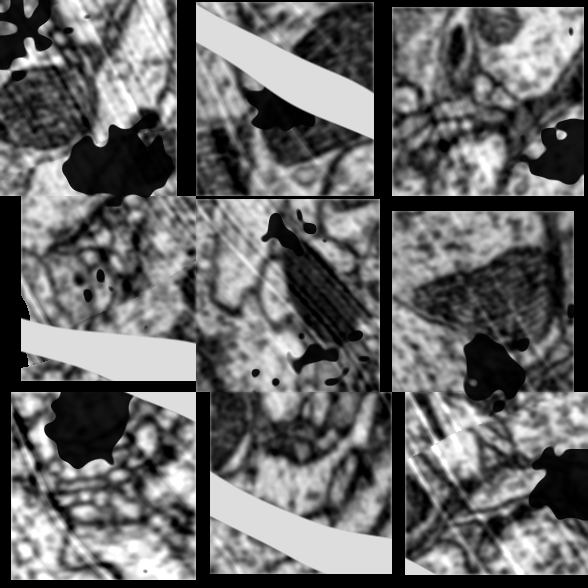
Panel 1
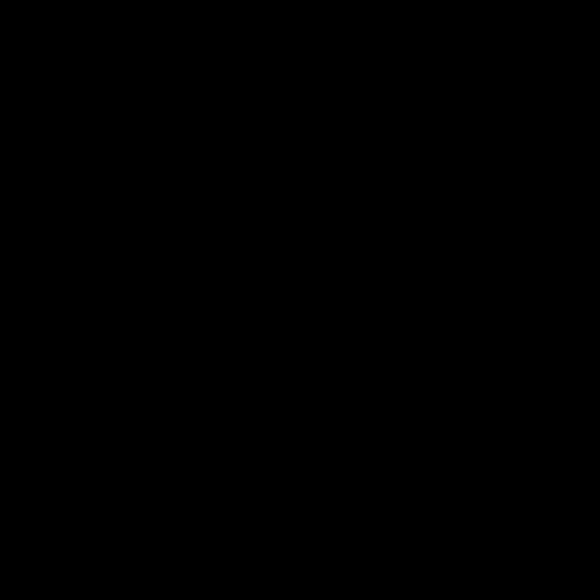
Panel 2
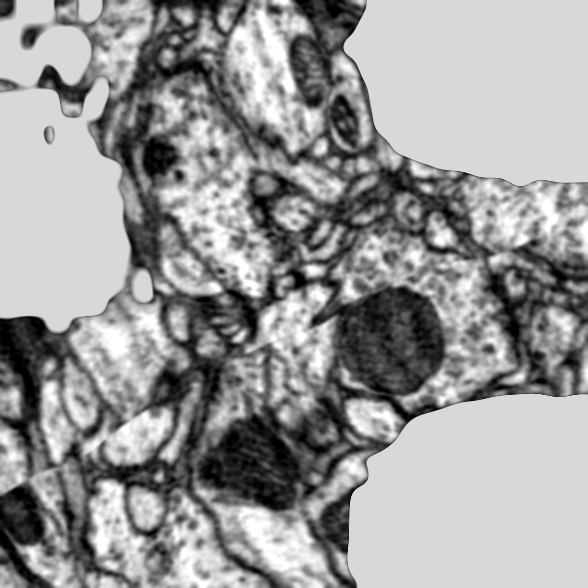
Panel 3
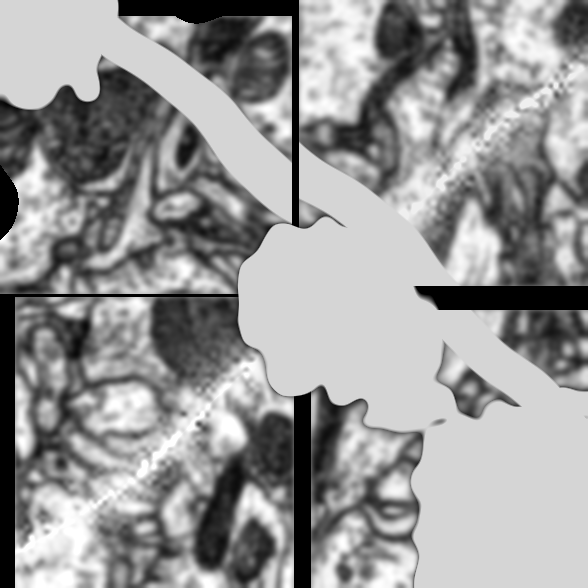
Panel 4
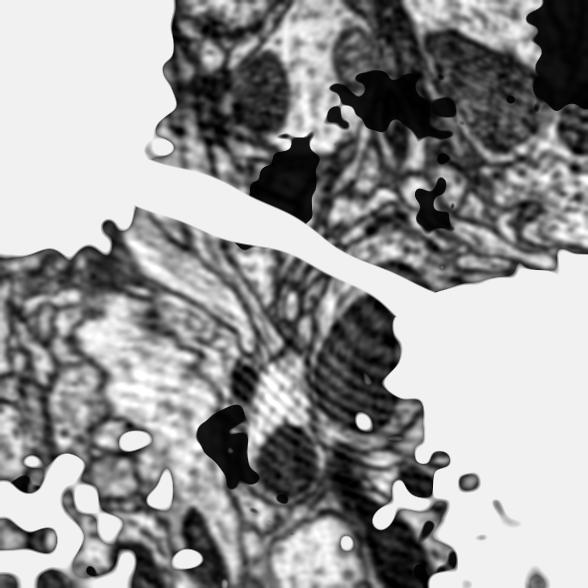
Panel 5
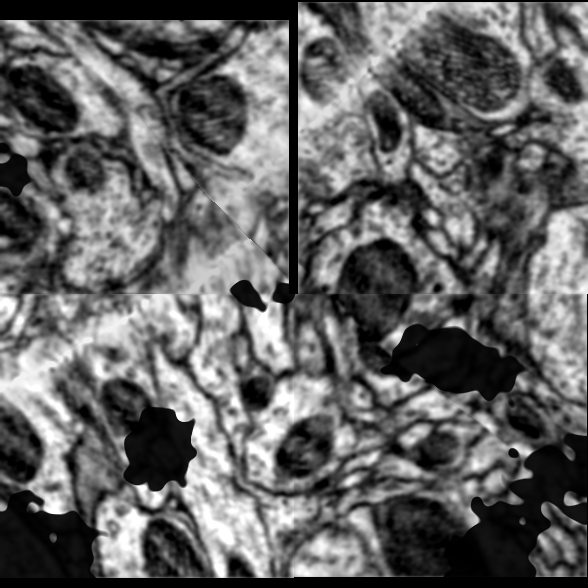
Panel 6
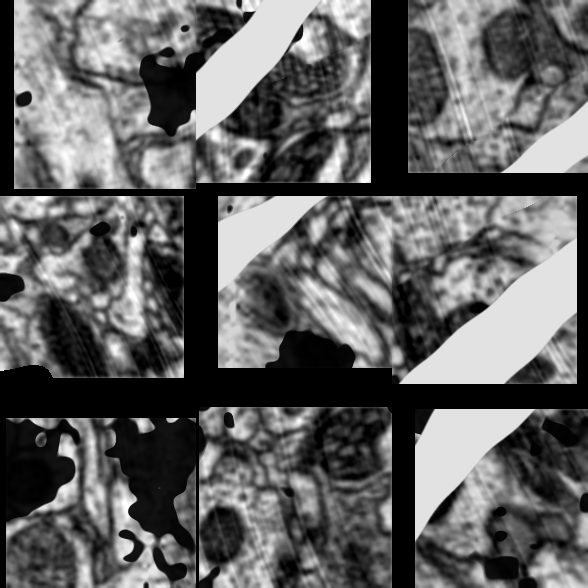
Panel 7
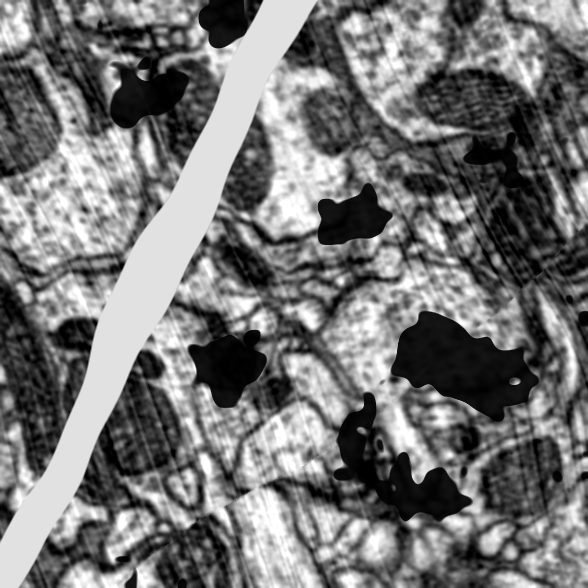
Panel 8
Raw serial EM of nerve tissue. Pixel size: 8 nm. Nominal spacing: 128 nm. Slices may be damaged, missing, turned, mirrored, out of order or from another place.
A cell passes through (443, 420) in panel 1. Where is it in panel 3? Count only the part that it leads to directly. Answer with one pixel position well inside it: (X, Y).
(298, 360)

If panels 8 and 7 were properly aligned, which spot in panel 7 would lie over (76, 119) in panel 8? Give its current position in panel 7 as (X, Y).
(96, 561)

